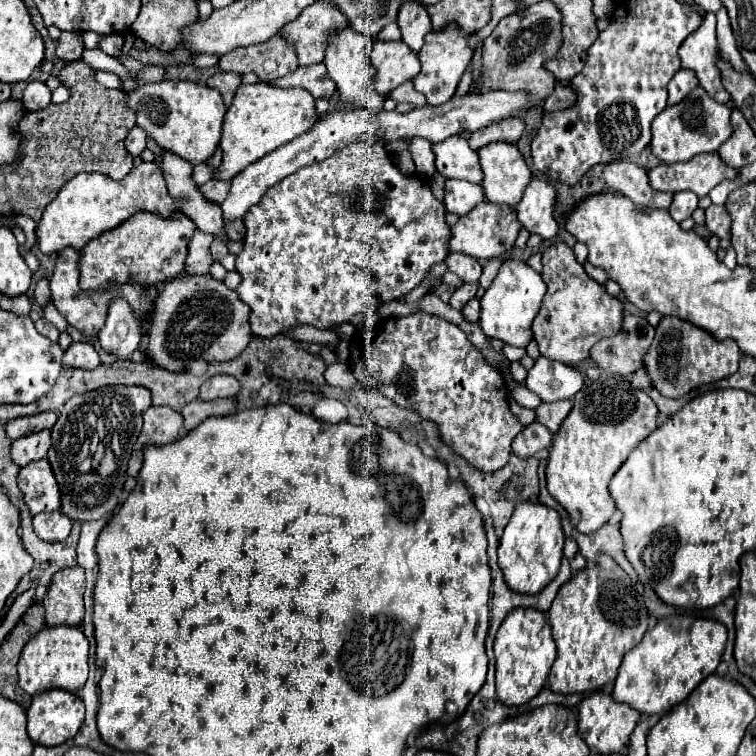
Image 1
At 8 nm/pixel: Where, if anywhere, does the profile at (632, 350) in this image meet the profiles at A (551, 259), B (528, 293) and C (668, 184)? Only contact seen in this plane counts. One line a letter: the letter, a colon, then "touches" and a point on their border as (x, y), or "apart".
A: touches (607, 337)
B: apart
C: apart

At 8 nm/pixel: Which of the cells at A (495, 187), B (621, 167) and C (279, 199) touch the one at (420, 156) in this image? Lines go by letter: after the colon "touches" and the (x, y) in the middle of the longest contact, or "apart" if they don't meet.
A: apart
B: apart
C: touches (421, 175)

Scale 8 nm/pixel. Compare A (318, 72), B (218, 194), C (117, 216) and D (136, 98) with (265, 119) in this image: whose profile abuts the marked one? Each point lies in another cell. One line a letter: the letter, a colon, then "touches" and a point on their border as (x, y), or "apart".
A: touches (294, 86)
B: touches (220, 179)
C: apart
D: touches (222, 127)

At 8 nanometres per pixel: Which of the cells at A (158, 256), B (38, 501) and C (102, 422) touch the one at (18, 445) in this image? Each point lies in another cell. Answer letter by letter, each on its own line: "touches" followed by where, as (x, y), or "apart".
A: apart
B: touches (33, 460)
C: touches (49, 444)

